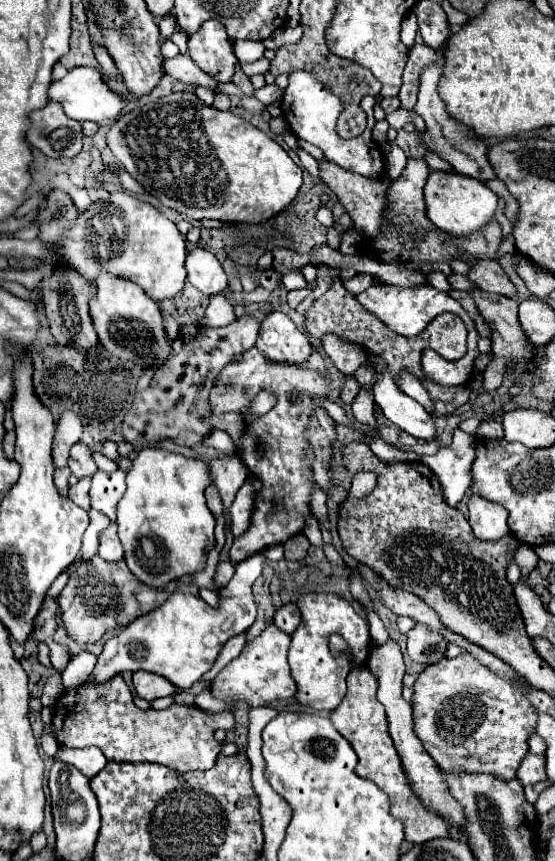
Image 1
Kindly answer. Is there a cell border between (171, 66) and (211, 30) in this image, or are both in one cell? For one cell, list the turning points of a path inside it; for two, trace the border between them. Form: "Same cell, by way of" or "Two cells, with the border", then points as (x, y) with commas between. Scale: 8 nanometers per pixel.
Two cells, with the border (187, 54), (204, 73), (214, 77), (218, 83)

